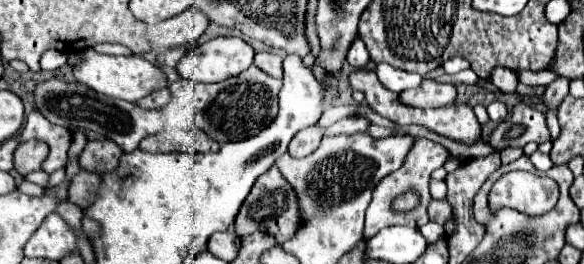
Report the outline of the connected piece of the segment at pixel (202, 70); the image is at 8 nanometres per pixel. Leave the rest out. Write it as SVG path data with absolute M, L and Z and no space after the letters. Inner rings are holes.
M215 37L191 49L177 71L197 83L219 83L237 77L253 63L253 47L237 37Z

